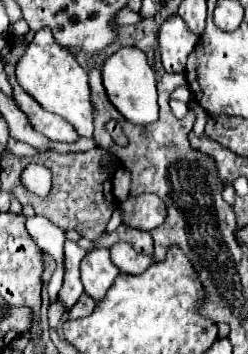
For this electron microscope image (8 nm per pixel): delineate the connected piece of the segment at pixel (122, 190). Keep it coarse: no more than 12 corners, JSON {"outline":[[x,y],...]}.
{"outline":[[118,168],[112,174],[114,196],[124,202],[130,192],[130,172]]}

